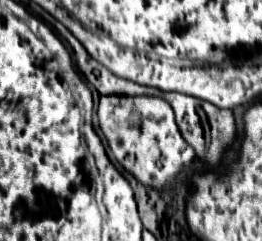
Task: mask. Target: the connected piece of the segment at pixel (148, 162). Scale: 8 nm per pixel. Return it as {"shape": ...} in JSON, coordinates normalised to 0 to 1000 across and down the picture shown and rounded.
{"shape":[[[382,402],[374,510],[405,577],[412,660],[435,660],[473,710],[504,718],[542,768],[588,793],[656,784],[679,726],[718,718],[740,676],[740,618],[695,577],[656,444],[611,402]]]}

